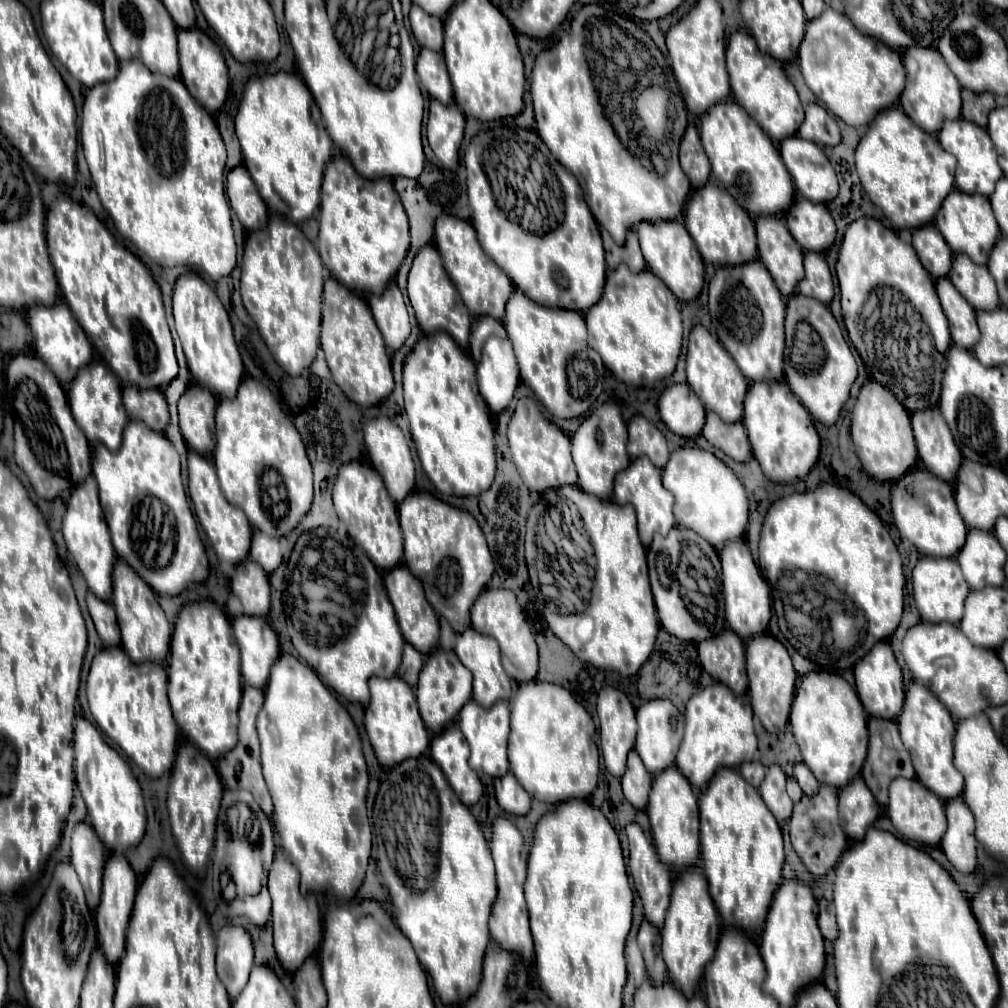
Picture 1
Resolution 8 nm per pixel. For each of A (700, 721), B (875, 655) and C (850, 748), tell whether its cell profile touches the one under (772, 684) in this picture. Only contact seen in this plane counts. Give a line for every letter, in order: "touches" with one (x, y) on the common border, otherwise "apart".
A: touches (751, 706)
B: apart
C: touches (791, 702)

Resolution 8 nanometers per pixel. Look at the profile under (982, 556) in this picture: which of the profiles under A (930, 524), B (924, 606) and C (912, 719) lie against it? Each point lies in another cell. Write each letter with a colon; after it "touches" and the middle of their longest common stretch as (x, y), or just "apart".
A: touches (963, 544)
B: touches (962, 574)
C: apart

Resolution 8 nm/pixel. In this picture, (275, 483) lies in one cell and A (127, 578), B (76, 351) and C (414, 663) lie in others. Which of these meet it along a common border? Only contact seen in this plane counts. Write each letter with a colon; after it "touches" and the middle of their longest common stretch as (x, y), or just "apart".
A: apart
B: apart
C: apart

